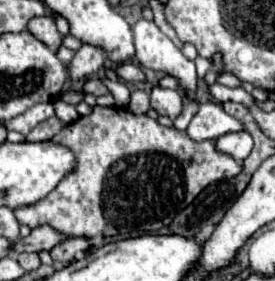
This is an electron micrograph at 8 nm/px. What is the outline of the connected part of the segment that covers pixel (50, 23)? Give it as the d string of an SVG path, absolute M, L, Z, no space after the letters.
M32 18L27 25L28 32L32 32L40 42L44 42L52 52L58 52L62 46L62 34L56 30L56 24L52 18Z

